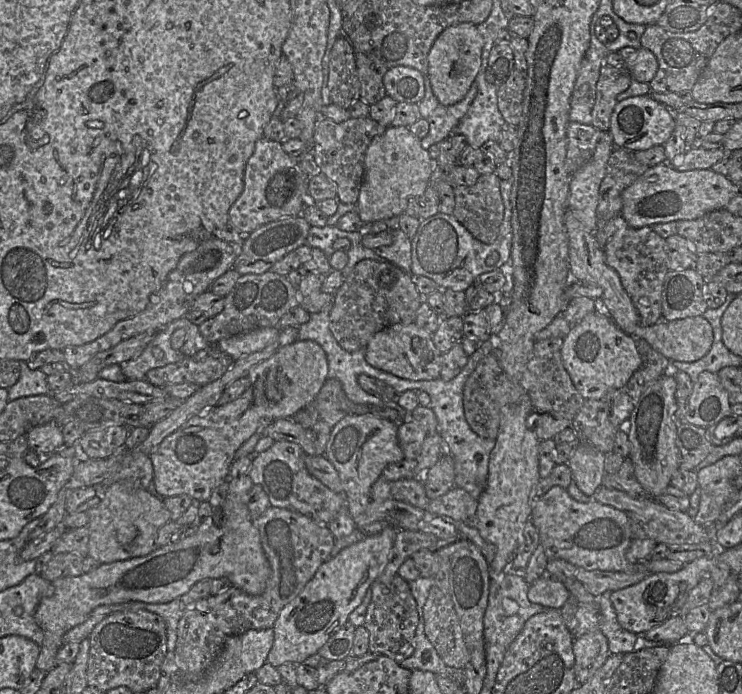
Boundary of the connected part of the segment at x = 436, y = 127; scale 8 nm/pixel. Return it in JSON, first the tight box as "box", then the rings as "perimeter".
{"box":[418,77,477,150],"perimeter":[[[429,77],[425,79],[425,95],[418,104],[421,117],[429,122],[428,134],[421,139],[421,145],[428,150],[433,144],[439,143],[453,134],[460,120],[468,111],[477,95],[476,79],[466,96],[459,102],[444,106],[435,97]]]}

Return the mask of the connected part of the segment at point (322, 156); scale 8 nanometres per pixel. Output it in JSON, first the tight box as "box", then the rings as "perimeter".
{"box":[312,117,386,204],"perimeter":[[[371,117],[350,118],[341,123],[327,118],[316,124],[312,147],[313,165],[336,184],[340,202],[356,204],[364,180],[367,149],[374,137],[384,133],[386,128]]]}

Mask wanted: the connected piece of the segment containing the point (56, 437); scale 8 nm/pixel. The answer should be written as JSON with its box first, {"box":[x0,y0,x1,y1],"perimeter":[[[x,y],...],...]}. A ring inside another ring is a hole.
{"box":[25,422,76,455],"perimeter":[[[55,422],[32,427],[25,438],[29,448],[39,455],[76,454],[76,448],[65,447],[62,428]]]}

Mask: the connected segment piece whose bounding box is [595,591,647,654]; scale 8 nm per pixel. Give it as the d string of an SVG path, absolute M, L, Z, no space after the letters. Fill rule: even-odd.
M610 591L597 597L599 604L599 629L608 641L610 654L626 654L645 645L638 645L638 635L623 629L617 620L616 613L610 602Z

